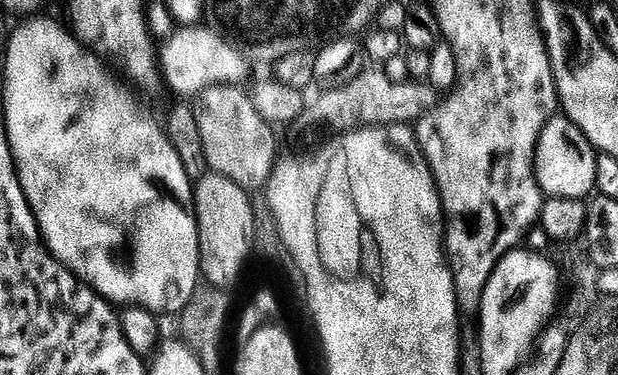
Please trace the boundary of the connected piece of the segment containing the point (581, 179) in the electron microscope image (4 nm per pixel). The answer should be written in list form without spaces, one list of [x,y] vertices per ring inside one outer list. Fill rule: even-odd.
[[[555,114],[543,123],[534,148],[534,177],[538,181],[538,186],[542,188],[543,196],[585,200],[595,190],[594,160],[590,142],[565,115]]]

